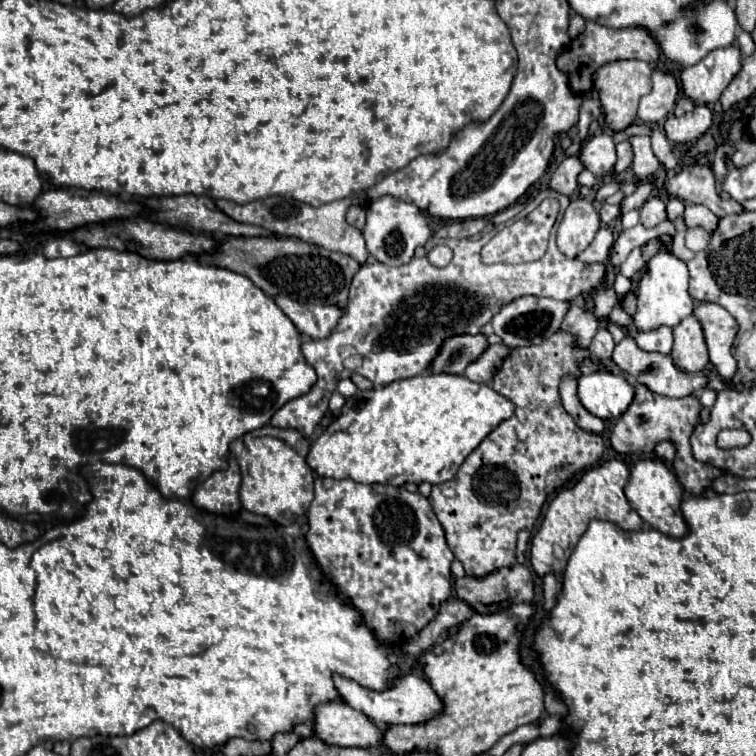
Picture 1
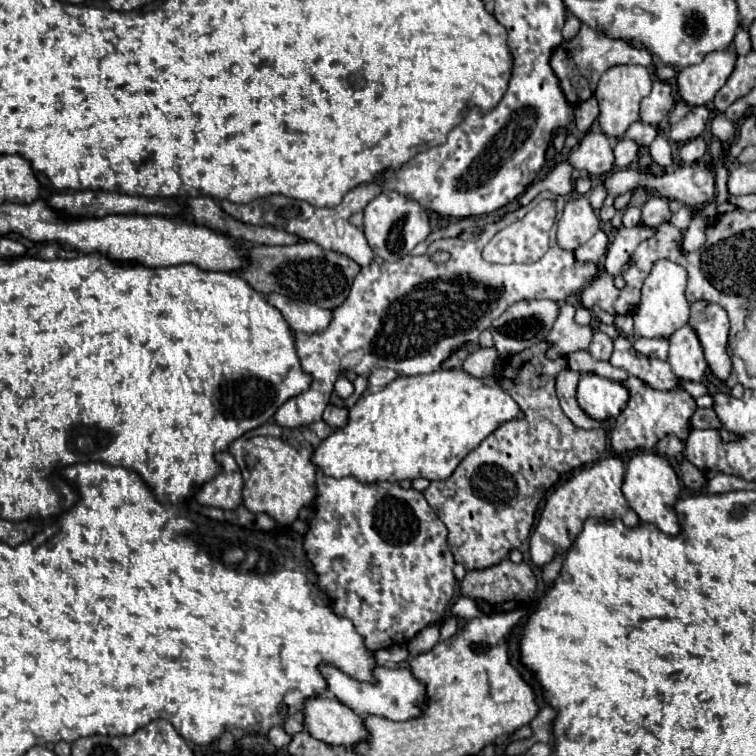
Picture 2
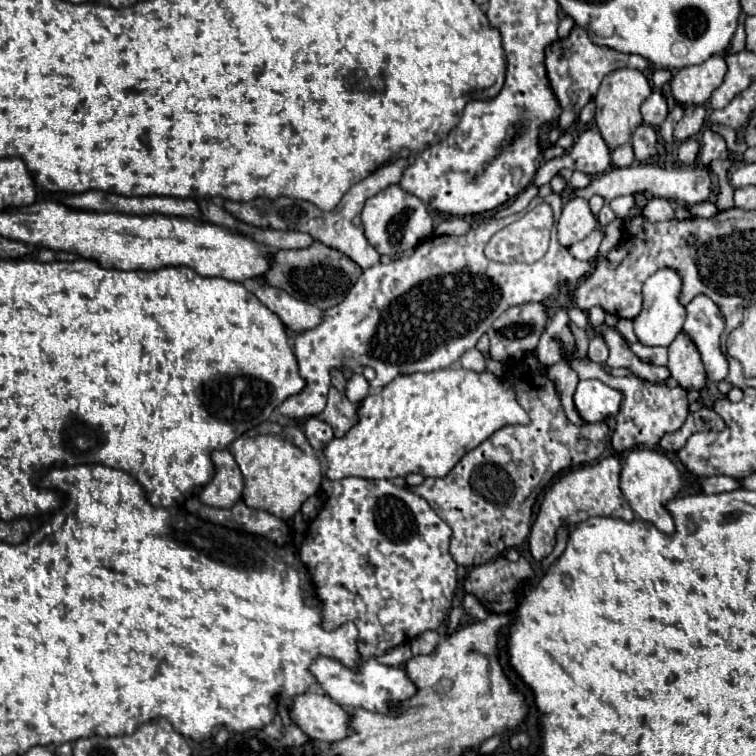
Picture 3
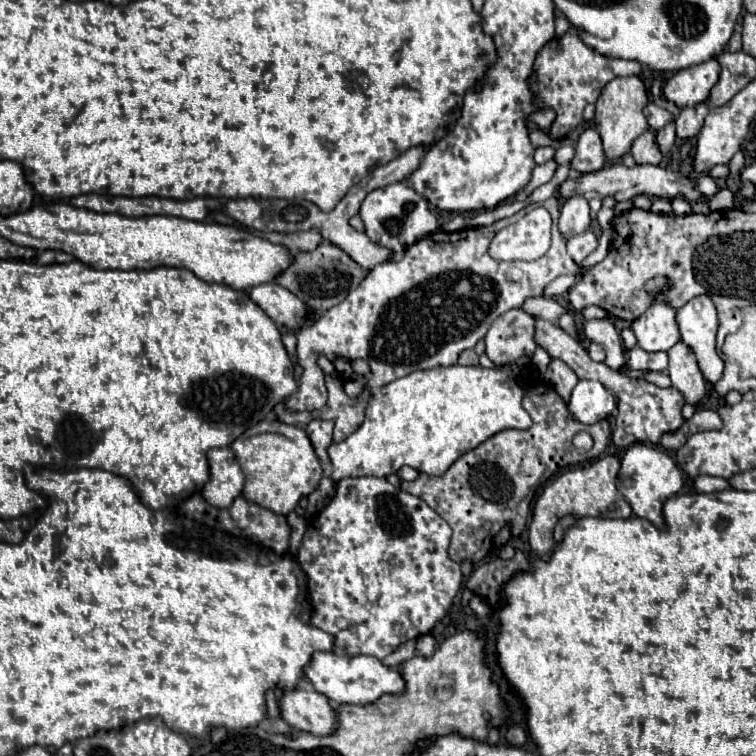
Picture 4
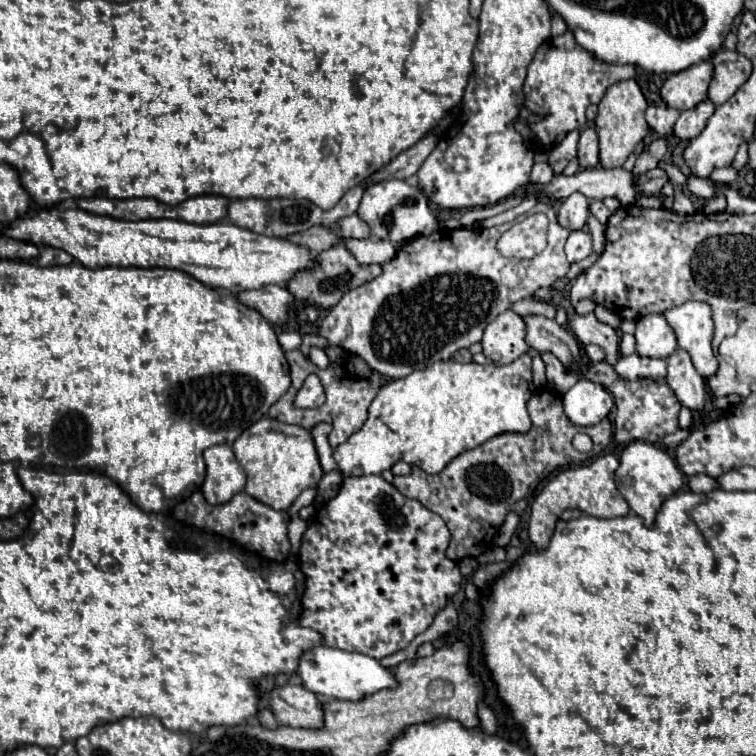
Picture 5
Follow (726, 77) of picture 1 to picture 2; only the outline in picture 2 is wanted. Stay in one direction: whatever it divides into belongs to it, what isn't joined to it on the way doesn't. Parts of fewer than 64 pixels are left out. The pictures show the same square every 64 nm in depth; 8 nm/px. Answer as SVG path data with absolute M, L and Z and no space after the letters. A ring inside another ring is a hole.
M730 50L712 52L700 64L686 66L678 72L678 94L688 106L704 106L726 84L734 70L736 54Z

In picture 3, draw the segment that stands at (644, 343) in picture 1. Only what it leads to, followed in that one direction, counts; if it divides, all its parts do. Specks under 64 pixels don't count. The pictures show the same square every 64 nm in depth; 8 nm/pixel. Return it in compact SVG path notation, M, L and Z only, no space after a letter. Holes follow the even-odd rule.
M640 342L632 344L630 348L644 362L650 362L650 364L656 364L656 366L666 366L668 364L668 354L666 354L668 350L666 348L650 348L650 346L644 346Z

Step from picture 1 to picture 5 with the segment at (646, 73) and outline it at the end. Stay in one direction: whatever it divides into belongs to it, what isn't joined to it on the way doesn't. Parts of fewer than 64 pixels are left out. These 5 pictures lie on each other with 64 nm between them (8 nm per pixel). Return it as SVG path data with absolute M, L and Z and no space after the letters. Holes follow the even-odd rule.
M624 80L608 88L606 96L598 104L598 116L594 120L596 132L600 138L600 166L602 168L618 168L626 162L626 158L636 150L636 146L648 134L648 124L644 120L646 98L640 92L636 80Z

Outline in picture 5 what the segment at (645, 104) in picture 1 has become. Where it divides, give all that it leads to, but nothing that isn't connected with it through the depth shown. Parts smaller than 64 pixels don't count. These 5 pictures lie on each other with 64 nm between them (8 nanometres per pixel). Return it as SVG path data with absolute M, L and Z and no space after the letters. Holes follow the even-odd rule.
M650 104L646 110L646 122L658 136L670 136L674 130L674 122L678 120L680 112L670 108L658 108L656 104Z

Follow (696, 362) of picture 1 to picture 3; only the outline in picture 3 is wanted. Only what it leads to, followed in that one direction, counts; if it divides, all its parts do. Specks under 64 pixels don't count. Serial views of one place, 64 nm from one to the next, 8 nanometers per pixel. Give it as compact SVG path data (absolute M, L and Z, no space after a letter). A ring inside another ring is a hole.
M680 332L676 336L676 340L668 346L668 356L670 356L670 362L668 362L670 376L682 388L686 388L686 390L688 388L696 388L696 390L704 388L706 372L704 372L700 354L698 354L694 342L684 332Z

